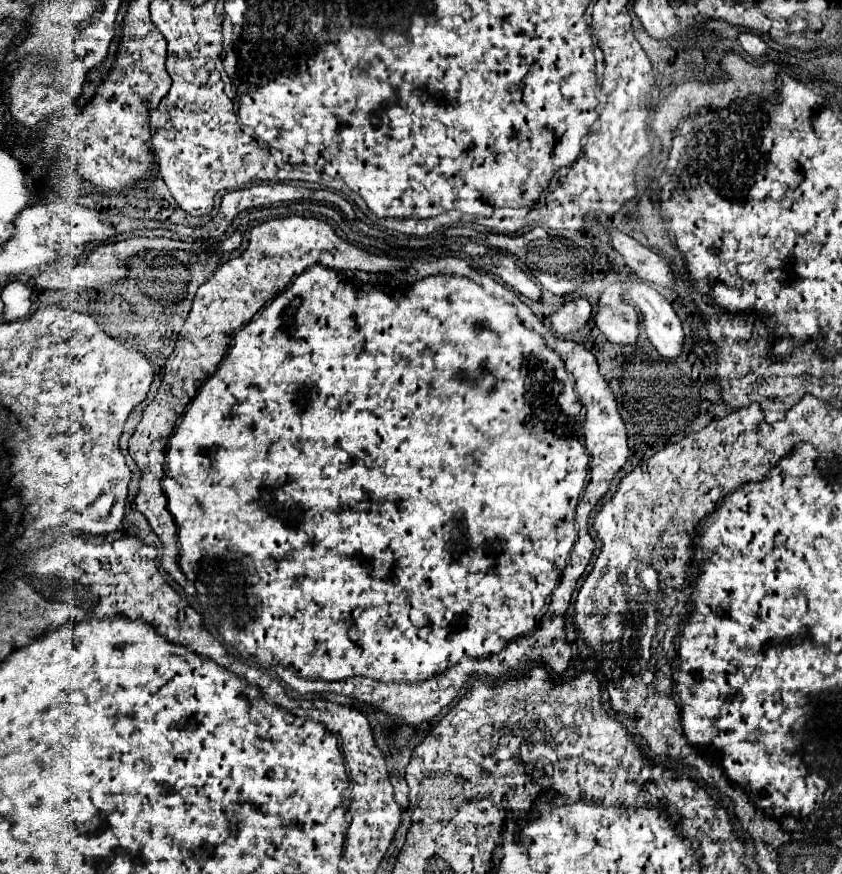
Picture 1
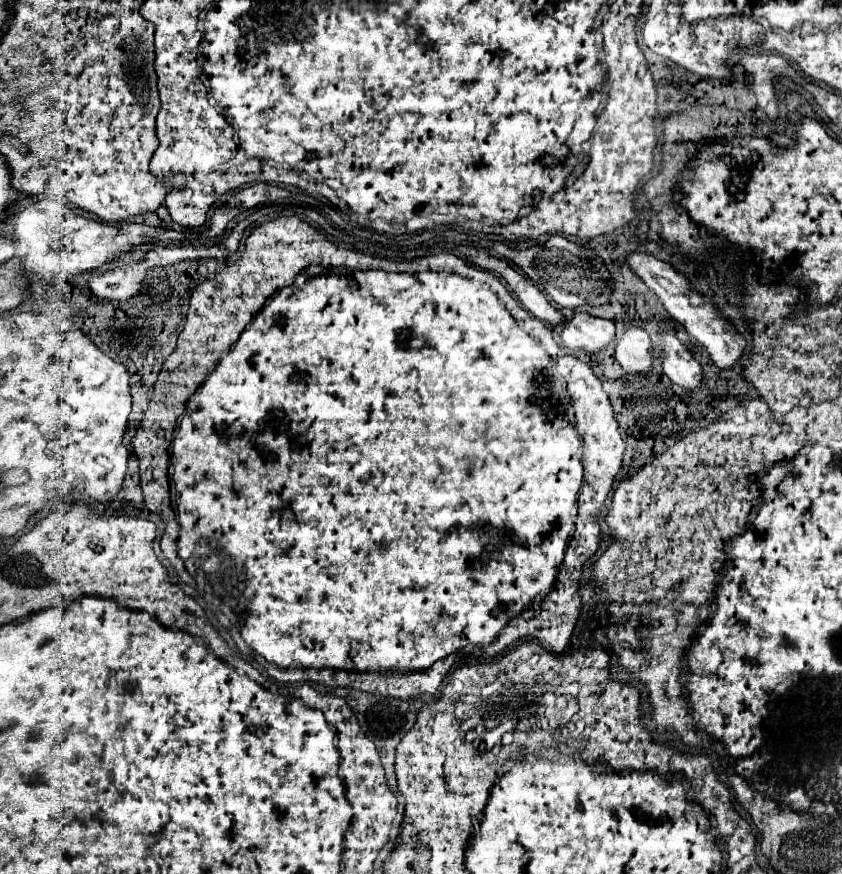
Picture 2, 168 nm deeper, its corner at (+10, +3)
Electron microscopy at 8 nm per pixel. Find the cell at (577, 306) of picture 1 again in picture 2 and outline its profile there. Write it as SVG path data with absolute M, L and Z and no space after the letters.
M576 311L574 317L562 325L560 337L566 349L596 355L614 341L614 321L596 319L586 311Z

